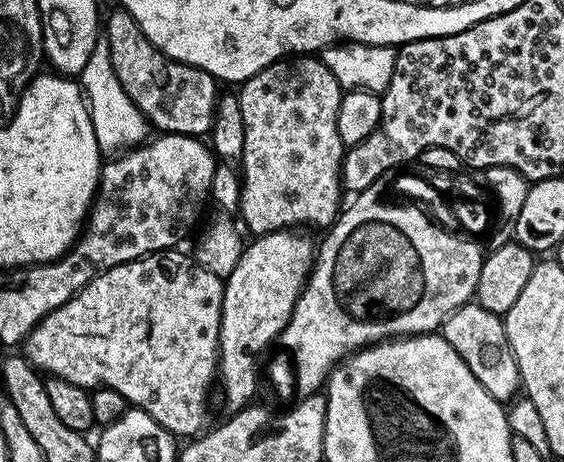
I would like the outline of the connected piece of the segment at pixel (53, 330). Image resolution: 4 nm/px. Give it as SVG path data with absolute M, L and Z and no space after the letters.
M176 252L150 253L146 257L140 257L130 263L122 263L118 267L110 267L106 272L98 274L89 285L82 287L82 291L78 291L67 303L58 307L58 311L52 311L46 319L42 319L42 323L33 327L23 342L22 353L33 367L48 377L66 379L66 383L74 383L89 391L101 387L118 391L118 395L125 397L129 406L149 413L167 433L180 439L188 439L205 428L204 420L208 417L208 401L204 398L204 393L211 391L212 380L215 382L218 377L220 316L224 298L224 281L218 275L211 274L210 271L197 264L188 253L186 255Z

